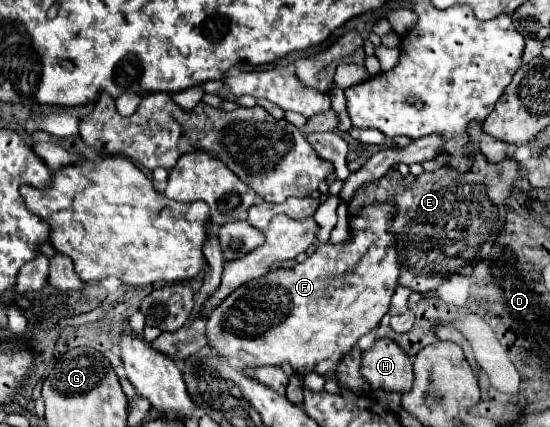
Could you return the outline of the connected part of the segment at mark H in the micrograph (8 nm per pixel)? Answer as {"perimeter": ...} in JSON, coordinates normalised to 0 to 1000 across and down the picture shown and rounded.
{"perimeter":[[[709,794],[684,799],[658,827],[658,883],[676,911],[742,920],[749,906],[749,850],[742,831]]]}

